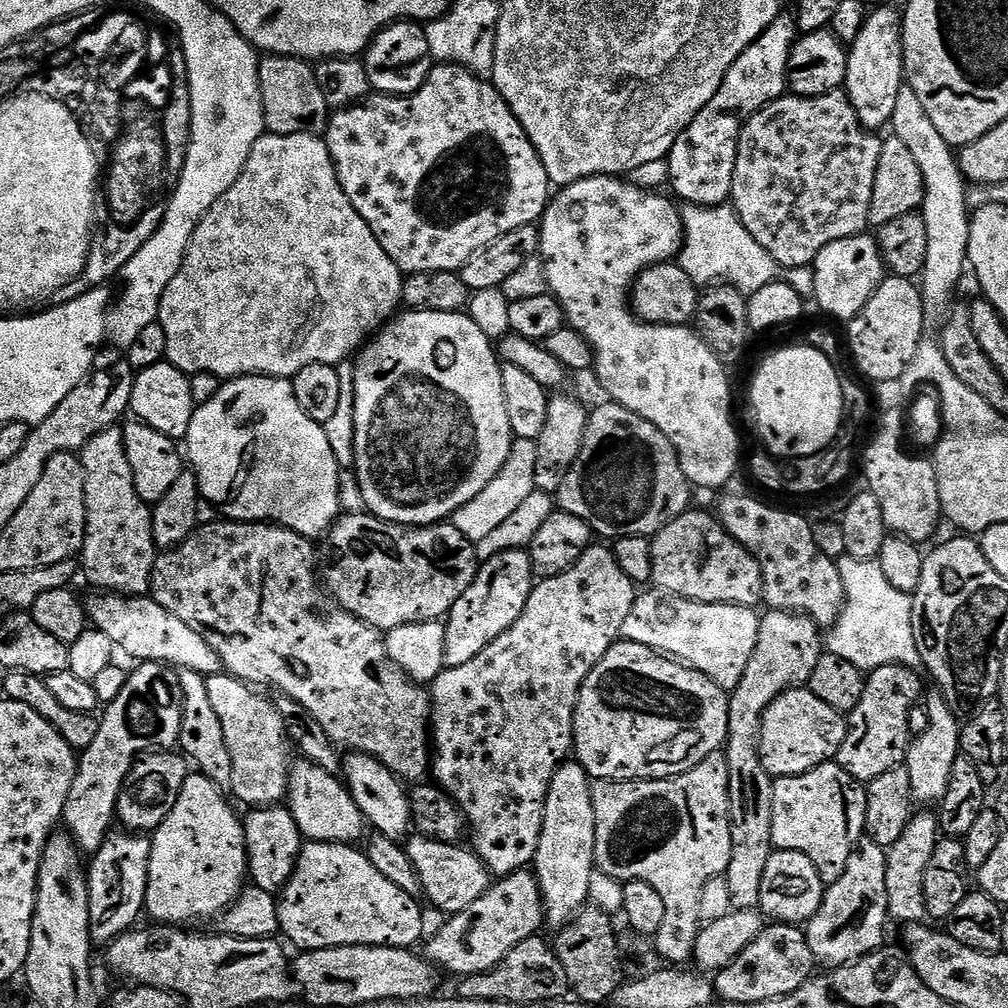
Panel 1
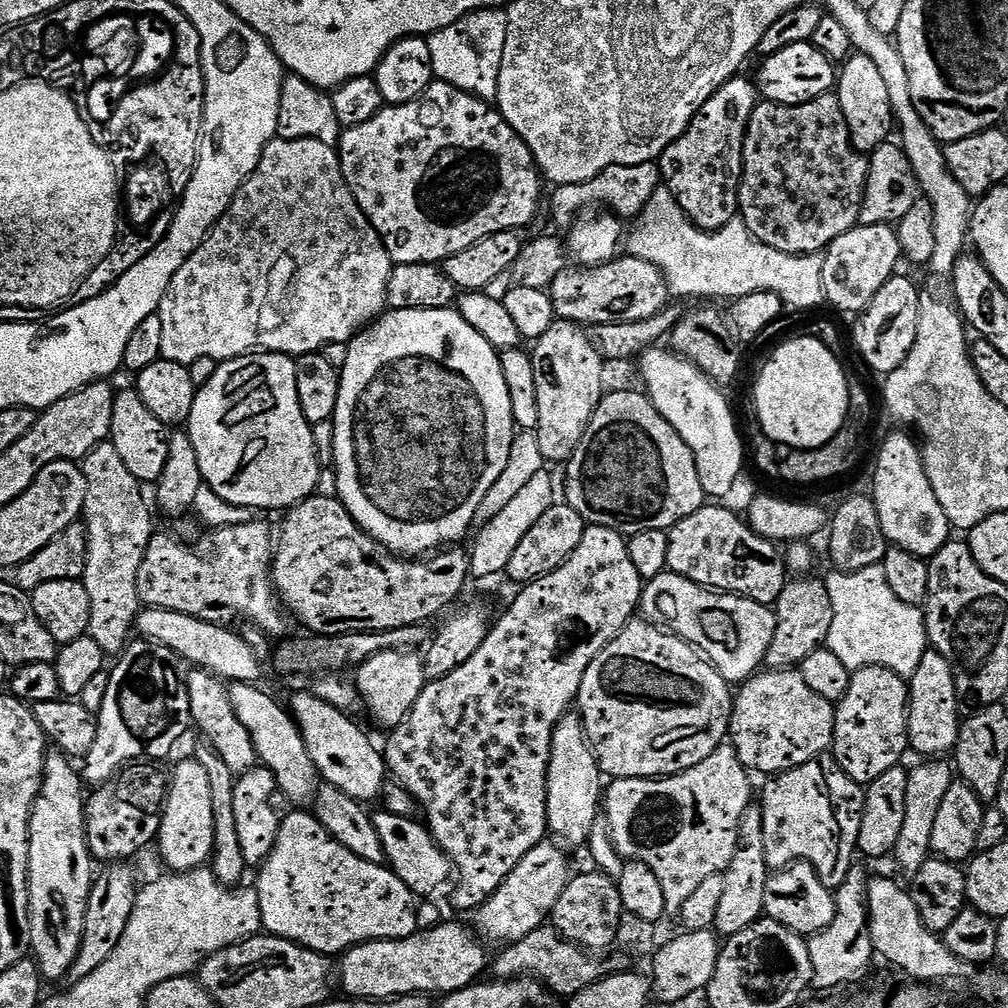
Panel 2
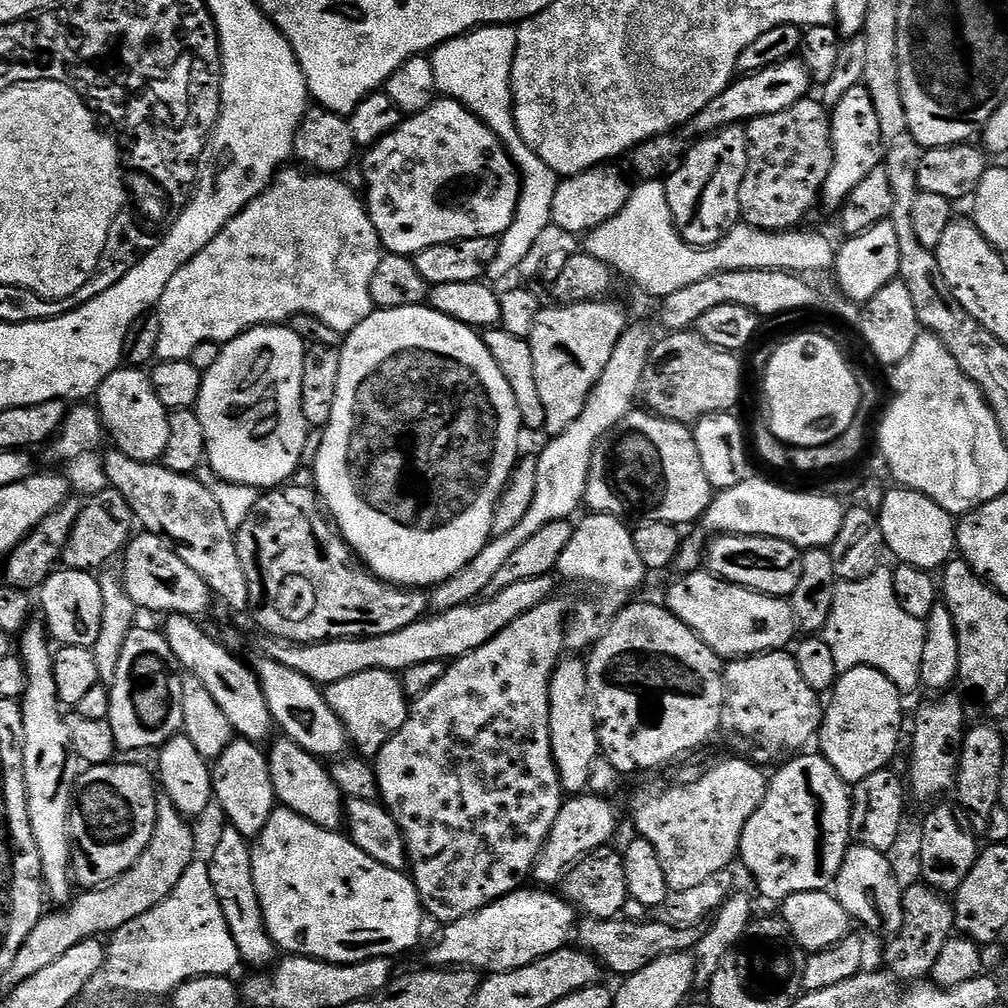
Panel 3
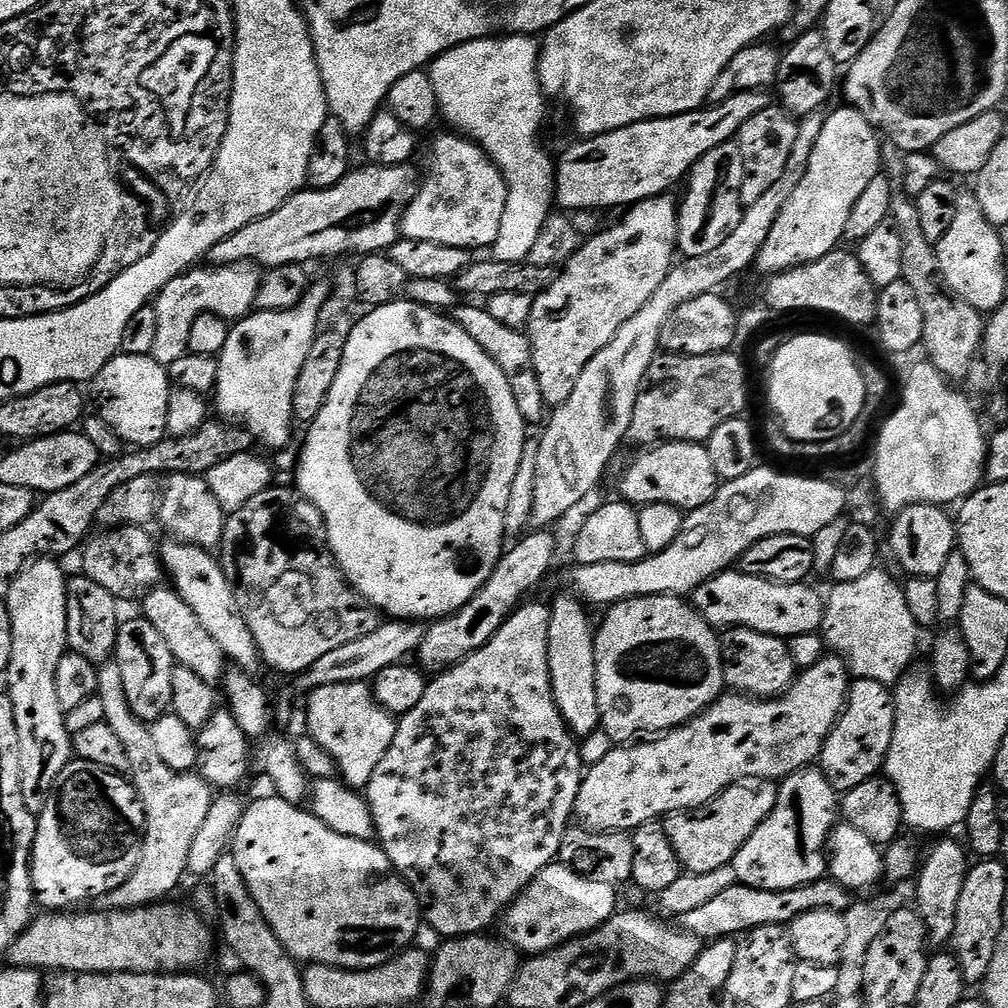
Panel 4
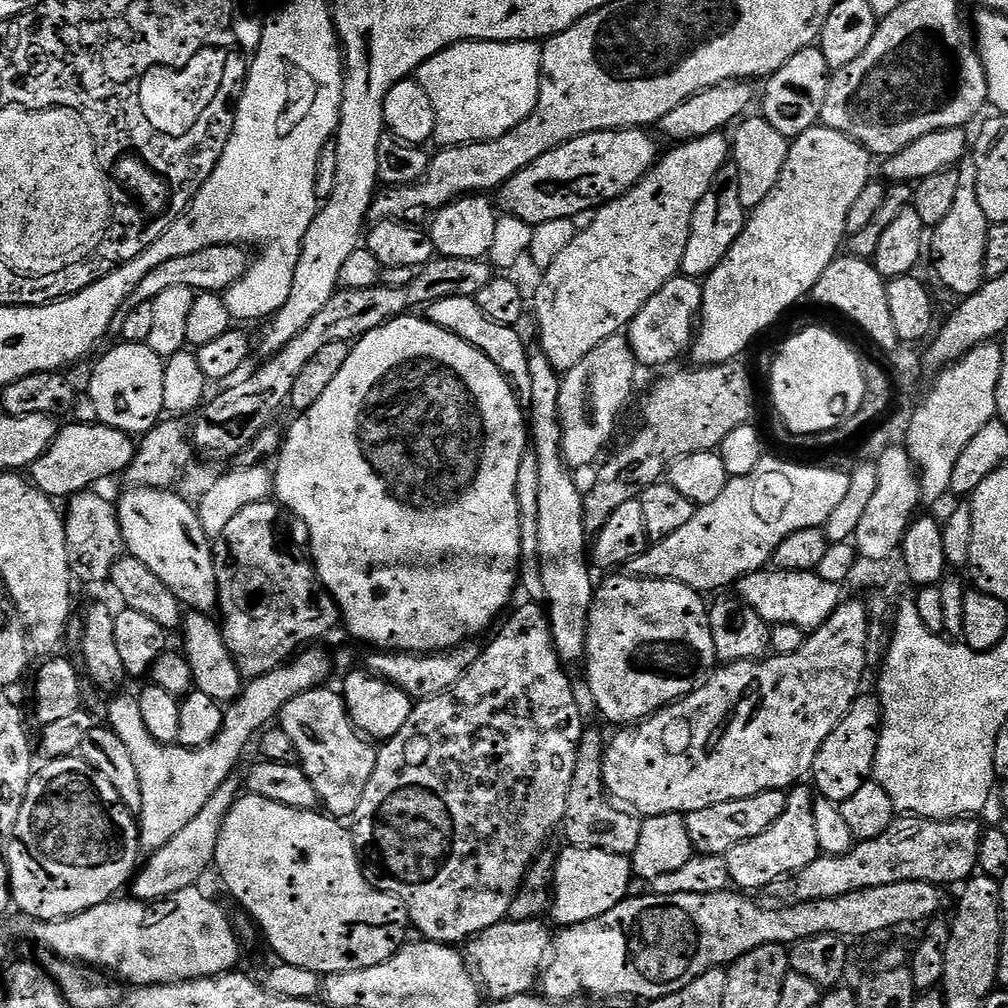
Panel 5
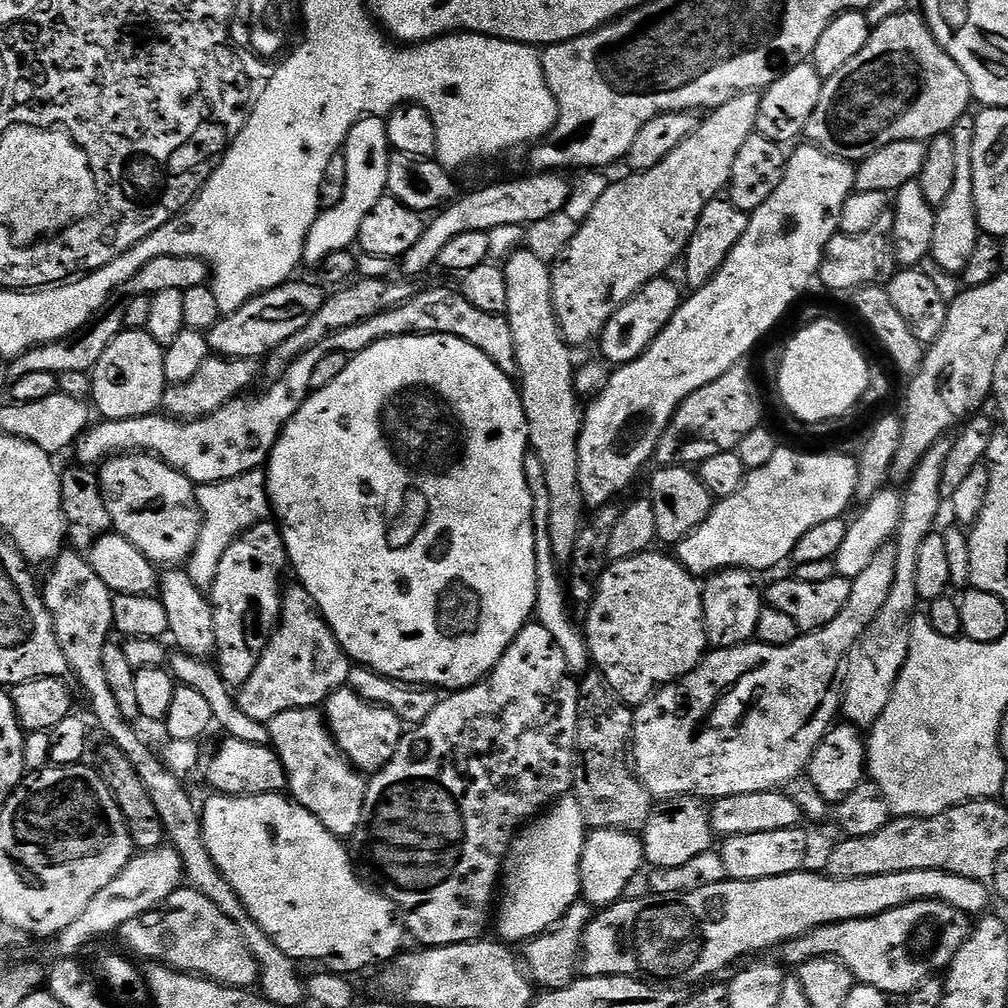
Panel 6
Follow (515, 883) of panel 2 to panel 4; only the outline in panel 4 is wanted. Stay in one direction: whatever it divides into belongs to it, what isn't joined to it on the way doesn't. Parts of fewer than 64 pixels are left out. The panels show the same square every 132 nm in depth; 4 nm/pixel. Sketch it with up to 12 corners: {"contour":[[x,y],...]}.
{"contour":[[839,654],[783,696],[722,694],[585,771],[575,815],[628,832],[815,765]]}

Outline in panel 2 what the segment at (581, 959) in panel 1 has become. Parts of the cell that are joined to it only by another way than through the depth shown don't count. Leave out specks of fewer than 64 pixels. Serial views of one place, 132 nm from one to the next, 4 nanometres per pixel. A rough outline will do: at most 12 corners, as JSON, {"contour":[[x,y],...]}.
{"contour":[[602,871],[573,875],[550,924],[571,944],[604,954],[625,910]]}

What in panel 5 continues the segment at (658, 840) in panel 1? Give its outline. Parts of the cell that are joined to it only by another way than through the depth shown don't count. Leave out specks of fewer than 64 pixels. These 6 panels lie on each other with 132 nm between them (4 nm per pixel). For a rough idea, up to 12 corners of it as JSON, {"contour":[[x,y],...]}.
{"contour":[[787,791],[687,813],[697,853],[727,857],[788,810]]}

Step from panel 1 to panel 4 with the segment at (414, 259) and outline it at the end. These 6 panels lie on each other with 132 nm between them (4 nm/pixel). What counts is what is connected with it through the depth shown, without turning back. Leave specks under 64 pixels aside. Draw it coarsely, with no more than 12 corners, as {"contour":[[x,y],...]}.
{"contour":[[463,134],[440,136],[405,240],[496,244],[504,173]]}

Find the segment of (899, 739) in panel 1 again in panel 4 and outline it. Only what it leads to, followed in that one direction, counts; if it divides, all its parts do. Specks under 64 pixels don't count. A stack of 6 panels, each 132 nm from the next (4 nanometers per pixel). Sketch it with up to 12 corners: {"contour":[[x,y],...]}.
{"contour":[[853,679],[820,771],[837,793],[881,775],[894,738],[889,685]]}

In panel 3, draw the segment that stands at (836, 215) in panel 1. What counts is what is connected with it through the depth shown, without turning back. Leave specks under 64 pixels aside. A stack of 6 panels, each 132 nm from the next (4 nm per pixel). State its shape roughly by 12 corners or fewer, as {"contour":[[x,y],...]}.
{"contour":[[819,99],[747,121],[740,220],[780,230],[821,199]]}

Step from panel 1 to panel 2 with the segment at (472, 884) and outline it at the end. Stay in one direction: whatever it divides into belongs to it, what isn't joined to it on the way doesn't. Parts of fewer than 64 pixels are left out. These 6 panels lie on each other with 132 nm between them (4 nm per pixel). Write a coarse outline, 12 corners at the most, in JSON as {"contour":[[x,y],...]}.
{"contour":[[371,813],[387,867],[413,896],[454,869],[427,824]]}

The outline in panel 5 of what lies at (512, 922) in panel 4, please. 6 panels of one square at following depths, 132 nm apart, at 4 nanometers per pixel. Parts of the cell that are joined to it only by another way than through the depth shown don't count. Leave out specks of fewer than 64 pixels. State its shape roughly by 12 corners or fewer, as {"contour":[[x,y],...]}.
{"contour":[[571,846],[554,868],[560,926],[606,915],[629,895],[631,859]]}

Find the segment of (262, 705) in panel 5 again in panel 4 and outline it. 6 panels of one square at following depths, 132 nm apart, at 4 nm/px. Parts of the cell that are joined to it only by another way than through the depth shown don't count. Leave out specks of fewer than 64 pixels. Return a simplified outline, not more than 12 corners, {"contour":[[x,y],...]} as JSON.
{"contour":[[99,665],[104,723],[144,807],[138,866],[102,897],[131,912],[169,899],[214,799],[170,770],[132,714],[122,670]]}

